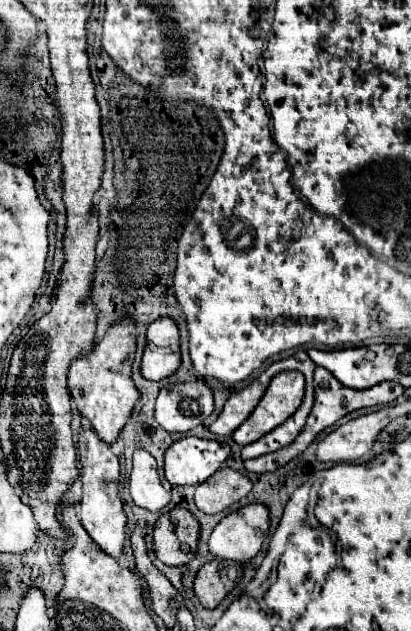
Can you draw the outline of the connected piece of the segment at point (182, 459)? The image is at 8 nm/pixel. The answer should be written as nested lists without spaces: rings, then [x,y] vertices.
[[[183,438],[165,452],[165,478],[173,486],[201,484],[215,474],[229,456],[229,446],[217,440]]]

